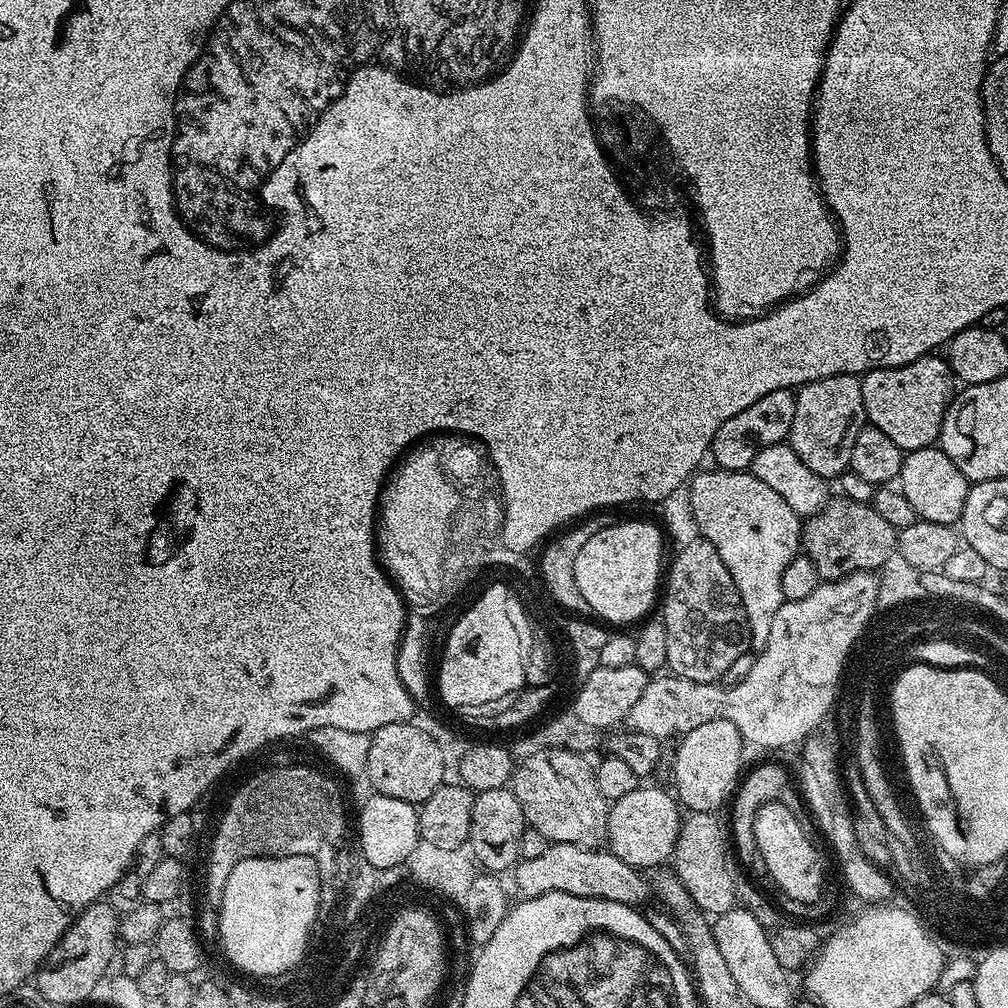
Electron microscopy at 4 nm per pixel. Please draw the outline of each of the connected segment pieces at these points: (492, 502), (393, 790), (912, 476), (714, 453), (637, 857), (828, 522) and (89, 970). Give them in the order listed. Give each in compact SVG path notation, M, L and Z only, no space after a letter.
M432 434L423 442L417 443L411 450L405 451L398 463L388 473L384 487L378 501L378 523L374 533L378 559L388 574L388 579L396 585L405 605L413 613L435 617L435 612L440 612L464 587L469 587L473 579L468 576L472 568L477 568L476 560L484 556L484 548L492 544L492 536L500 536L500 530L504 526L504 491L500 489L500 477L496 474L496 467L488 459L488 449L479 440L463 434Z
M411 722L382 726L371 733L371 738L367 770L373 788L383 789L384 795L419 806L445 783L446 759L442 748Z
M939 446L914 450L905 455L898 477L898 491L904 495L906 502L910 502L910 506L914 506L919 519L959 525L969 490L969 480L964 477L962 470L958 470L958 466L954 466L954 462L950 462L950 458Z
M779 388L754 402L754 406L746 406L742 414L734 414L734 418L722 422L718 426L718 434L714 434L710 449L711 459L716 459L715 467L725 472L743 472L754 462L755 455L763 447L785 443L790 434L790 426L794 422L796 409L796 392L790 388Z
M647 786L630 790L630 794L611 801L608 810L607 851L635 868L659 869L671 861L672 853L676 850L681 819L681 805L671 791L663 792L660 788Z
M843 498L828 503L802 524L802 552L814 562L821 581L843 578L855 572L873 572L882 568L886 558L896 551L897 529L885 522L871 504Z
M106 902L91 904L73 924L62 934L62 938L50 950L50 954L40 965L34 986L53 1006L60 1004L80 1004L87 1001L98 980L106 976L106 966L110 958L118 954L121 917Z

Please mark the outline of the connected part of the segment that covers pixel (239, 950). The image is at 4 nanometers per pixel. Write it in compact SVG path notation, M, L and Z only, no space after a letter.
M259 856L258 858L246 858L230 870L230 878L226 878L225 892L222 894L219 912L219 943L224 943L224 950L236 966L242 966L245 973L257 974L260 970L279 970L288 968L288 963L295 959L304 949L304 931L310 927L315 912L320 906L319 872L311 856Z

